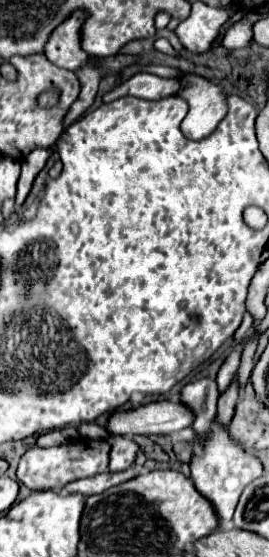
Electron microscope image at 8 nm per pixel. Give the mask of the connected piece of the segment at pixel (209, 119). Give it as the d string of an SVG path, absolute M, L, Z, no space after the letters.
M192 75L182 81L180 95L188 101L190 111L186 119L182 121L182 133L188 139L204 139L210 135L218 123L226 117L228 113L228 103L226 103L226 93L222 91L220 85Z

